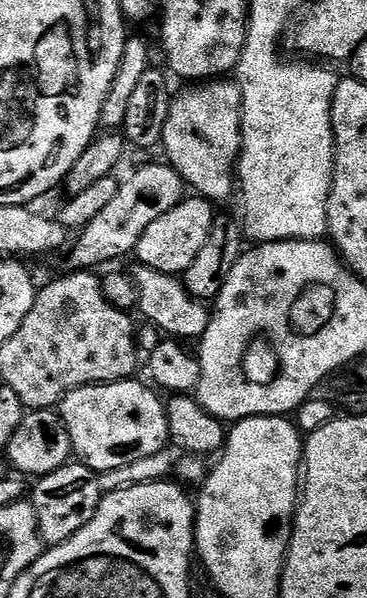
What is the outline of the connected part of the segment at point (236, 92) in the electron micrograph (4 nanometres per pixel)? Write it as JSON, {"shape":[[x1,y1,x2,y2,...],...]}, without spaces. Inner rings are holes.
{"shape":[[218,78,213,81,198,82,183,88,184,89,179,95,178,93,171,99,170,108,168,112,168,121,164,126,164,134,162,135,162,150,165,150,165,159,167,163,173,166,173,168,180,174,183,183,186,183,199,197,207,199,213,203,220,204,220,201,229,198,233,188,236,188,236,163,238,155,241,152,242,146,242,91,239,90,235,81,226,78]]}

